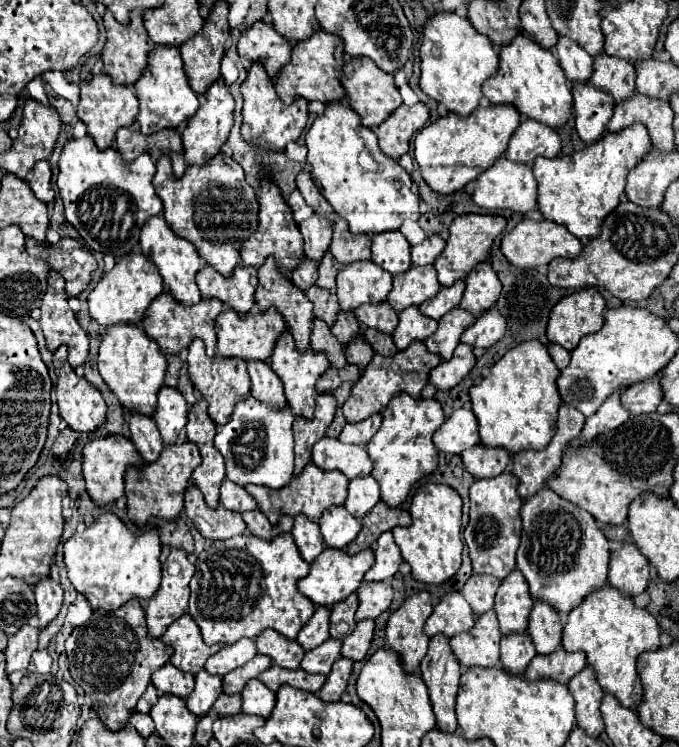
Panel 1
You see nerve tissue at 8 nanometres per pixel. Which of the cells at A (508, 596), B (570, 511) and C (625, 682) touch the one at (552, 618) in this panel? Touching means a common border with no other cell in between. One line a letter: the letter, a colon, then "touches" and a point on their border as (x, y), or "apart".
A: touches (529, 613)
B: touches (549, 604)
C: touches (562, 631)

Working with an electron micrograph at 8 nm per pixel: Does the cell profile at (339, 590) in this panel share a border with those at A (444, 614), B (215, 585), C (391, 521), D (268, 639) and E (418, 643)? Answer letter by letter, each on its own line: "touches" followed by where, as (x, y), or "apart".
A: apart
B: touches (299, 590)
C: touches (357, 552)
D: apart
E: apart

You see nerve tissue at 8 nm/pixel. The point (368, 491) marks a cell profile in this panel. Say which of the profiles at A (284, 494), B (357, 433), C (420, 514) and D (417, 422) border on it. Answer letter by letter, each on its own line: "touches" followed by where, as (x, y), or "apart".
A: touches (347, 491)
B: apart
C: apart
D: touches (377, 484)

